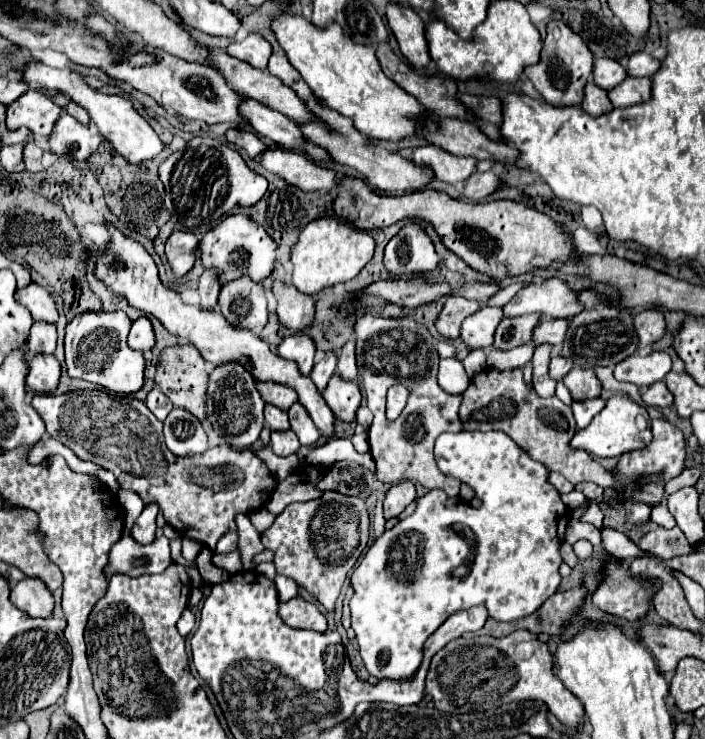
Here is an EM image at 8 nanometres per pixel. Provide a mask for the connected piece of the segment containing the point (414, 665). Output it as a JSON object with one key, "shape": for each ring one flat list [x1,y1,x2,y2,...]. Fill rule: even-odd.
{"shape":[[446,432,438,436,434,454,438,468,470,484,484,504,474,508,462,498,458,500,446,496,442,490,430,490,426,496,418,498,418,508,412,516,400,520,392,530,386,530,374,540,360,566,352,572,352,628,364,666,378,680,402,682,414,678,422,664,426,638,436,632,450,614,486,604,490,618,502,622,518,620,538,610,538,606,556,592,562,580,558,572,562,564,560,546,566,540,570,514,556,488,544,476,548,470,540,462,530,460,504,432]]}

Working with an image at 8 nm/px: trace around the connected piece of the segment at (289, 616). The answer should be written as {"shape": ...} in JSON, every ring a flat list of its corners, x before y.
{"shape":[[296,596,288,602,280,604,280,616,288,626,304,628,304,630,318,630,324,632,328,628,324,614,316,608,316,604]]}

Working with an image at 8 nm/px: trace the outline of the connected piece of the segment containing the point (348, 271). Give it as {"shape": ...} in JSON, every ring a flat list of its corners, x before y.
{"shape":[[322,216,314,218,310,222,298,242,292,248,292,284,304,292,304,294,318,294,324,284,338,284,348,282,360,274,360,270,368,264,368,260,374,254,374,238,362,230,356,230,352,224,334,218,334,216]]}

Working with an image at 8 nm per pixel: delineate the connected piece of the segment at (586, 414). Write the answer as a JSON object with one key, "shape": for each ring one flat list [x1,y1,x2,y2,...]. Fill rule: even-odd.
{"shape":[[592,398,592,400,586,400,586,402,572,402,572,410,574,410,574,418,576,418,576,424,578,428,586,428,592,418,604,408,606,400,604,398]]}

